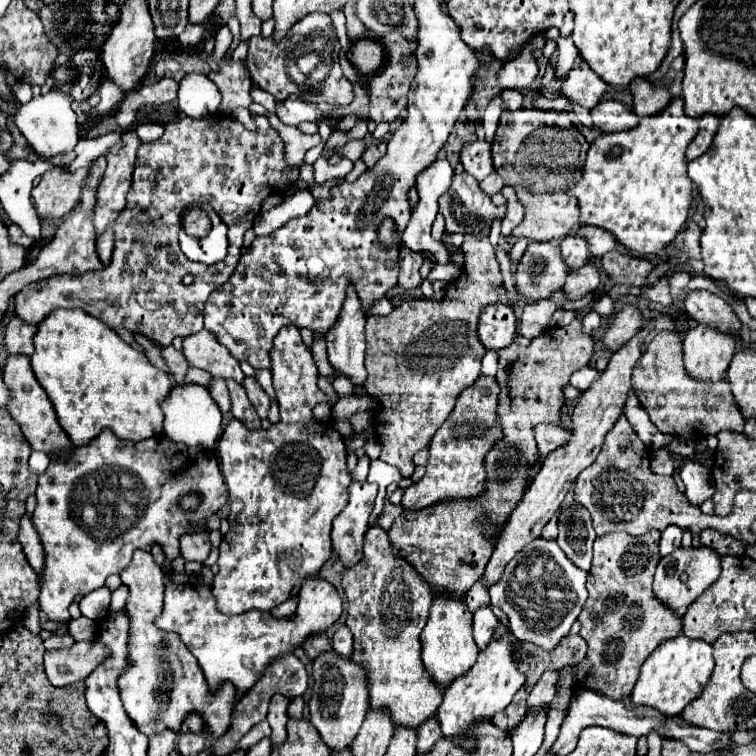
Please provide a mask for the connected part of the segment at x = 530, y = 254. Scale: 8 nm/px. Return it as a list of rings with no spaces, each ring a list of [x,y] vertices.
[[[530,242],[520,258],[516,288],[532,302],[548,298],[550,292],[564,286],[568,266],[554,242]]]

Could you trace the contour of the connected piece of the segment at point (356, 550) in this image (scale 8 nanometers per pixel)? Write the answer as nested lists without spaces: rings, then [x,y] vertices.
[[[352,482],[348,486],[348,504],[334,518],[332,546],[344,566],[356,564],[362,558],[362,542],[374,508],[378,486],[370,482]]]

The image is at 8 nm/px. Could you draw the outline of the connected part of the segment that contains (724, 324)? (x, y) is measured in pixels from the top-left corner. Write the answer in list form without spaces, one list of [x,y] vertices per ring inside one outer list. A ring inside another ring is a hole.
[[[708,290],[688,292],[684,298],[684,310],[696,322],[722,328],[736,336],[740,334],[740,320],[736,318],[734,310],[720,296],[708,292]]]

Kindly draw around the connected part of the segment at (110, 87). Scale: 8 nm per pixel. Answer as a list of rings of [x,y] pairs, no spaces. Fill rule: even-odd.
[[[104,78],[104,82],[100,84],[98,88],[98,94],[102,98],[102,102],[98,104],[98,108],[92,110],[92,116],[104,116],[104,114],[110,114],[124,98],[122,90],[118,84],[114,84],[110,78]]]

